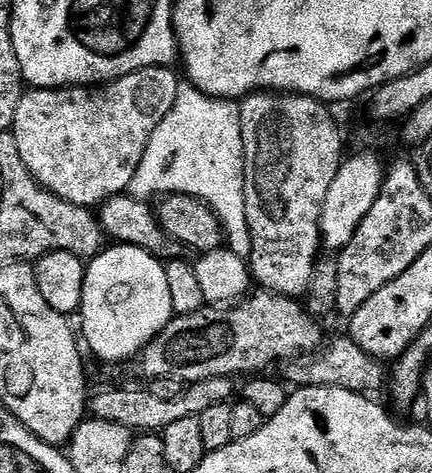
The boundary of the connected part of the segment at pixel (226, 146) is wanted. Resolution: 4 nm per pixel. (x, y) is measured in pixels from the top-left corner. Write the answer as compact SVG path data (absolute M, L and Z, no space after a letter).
M191 83L182 84L171 111L155 127L147 143L147 151L135 171L131 193L142 199L182 193L207 202L221 220L225 245L235 255L249 258L251 231L247 227L245 148L238 102L209 97Z

